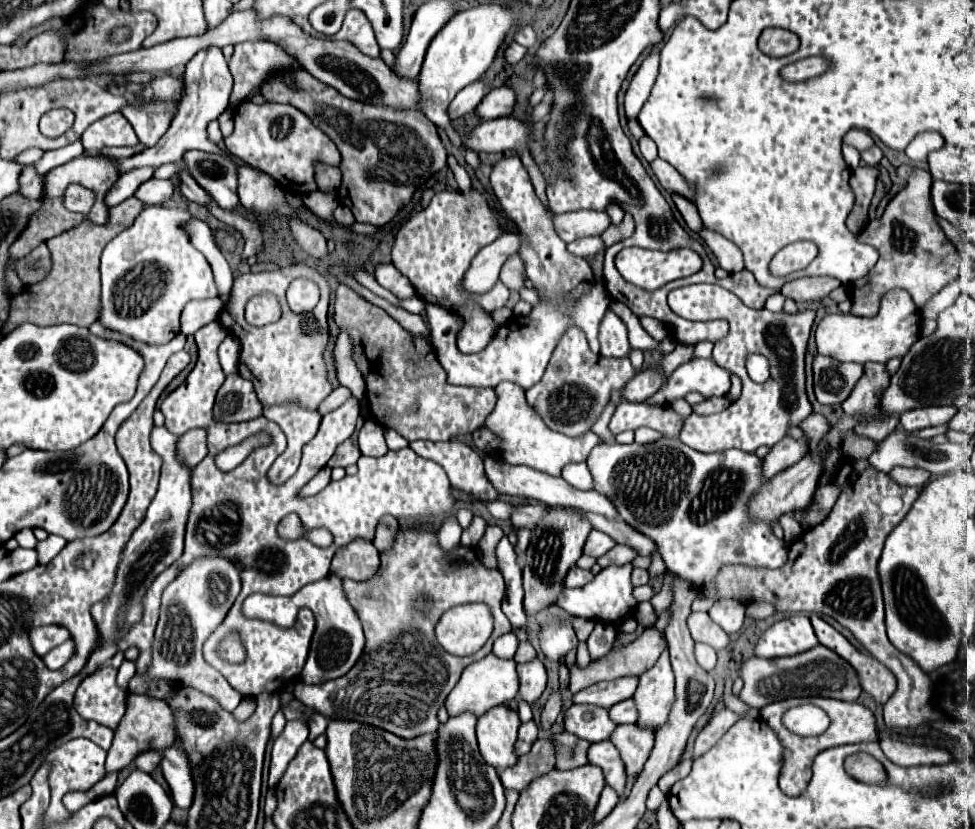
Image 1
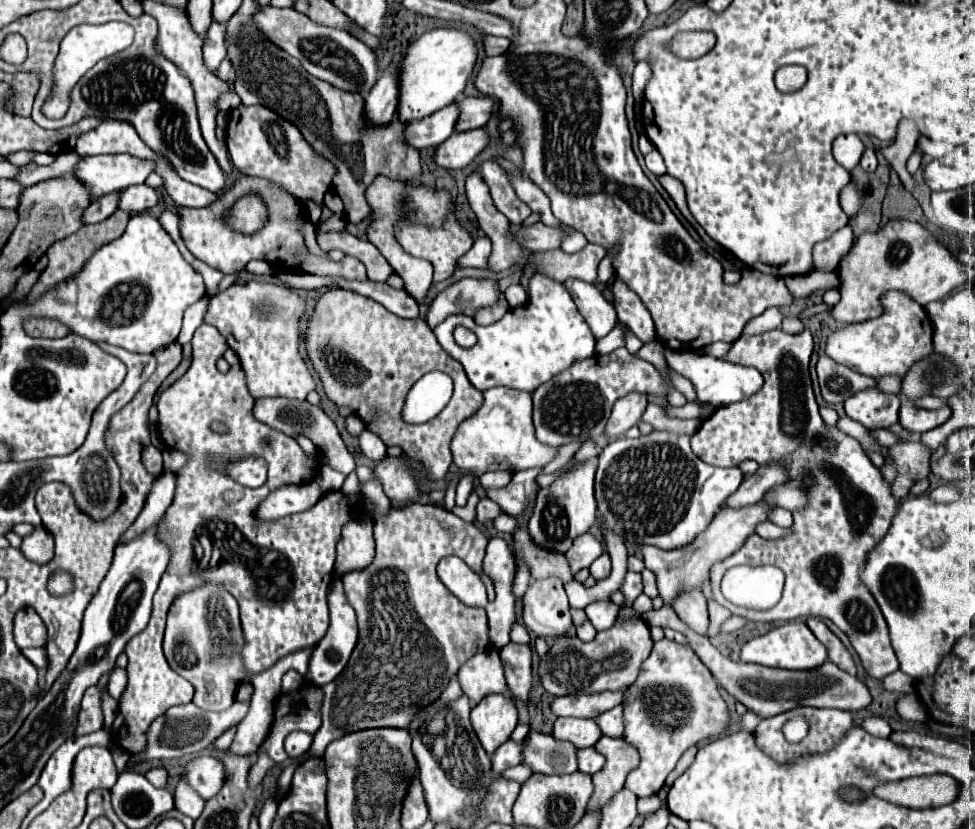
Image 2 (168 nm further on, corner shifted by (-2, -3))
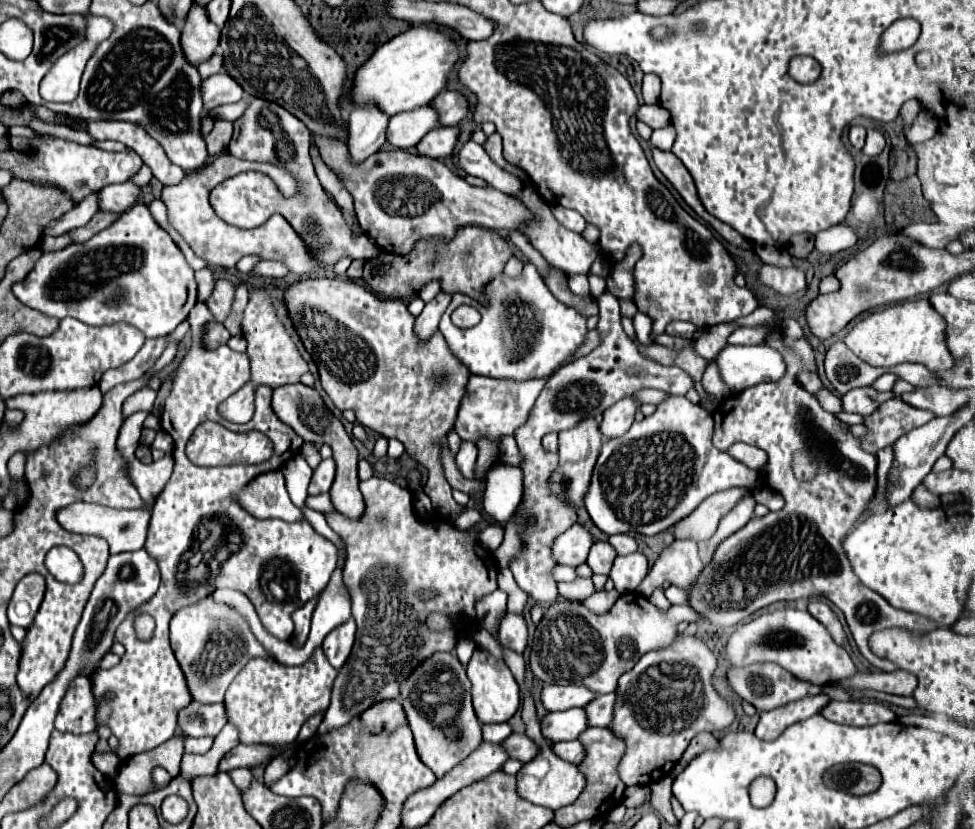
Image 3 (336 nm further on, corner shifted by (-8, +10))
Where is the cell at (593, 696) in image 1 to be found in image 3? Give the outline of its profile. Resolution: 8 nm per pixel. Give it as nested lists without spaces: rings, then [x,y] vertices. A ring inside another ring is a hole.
[[[568,684],[568,686],[544,686],[542,690],[542,704],[548,712],[556,710],[570,710],[570,708],[584,708],[596,698],[592,690],[586,690],[584,686],[578,684]]]

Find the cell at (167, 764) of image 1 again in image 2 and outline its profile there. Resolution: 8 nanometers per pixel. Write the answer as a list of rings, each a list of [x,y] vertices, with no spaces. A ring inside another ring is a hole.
[[[214,755],[196,757],[186,765],[184,775],[204,799],[212,799],[224,785],[224,765]]]

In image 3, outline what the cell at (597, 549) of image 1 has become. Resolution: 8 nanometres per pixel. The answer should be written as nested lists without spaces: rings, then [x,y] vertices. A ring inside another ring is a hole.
[[[574,524],[570,526],[564,534],[560,534],[554,540],[554,556],[560,564],[568,564],[568,566],[580,566],[586,562],[588,550],[594,544],[594,536],[582,526],[582,524]]]

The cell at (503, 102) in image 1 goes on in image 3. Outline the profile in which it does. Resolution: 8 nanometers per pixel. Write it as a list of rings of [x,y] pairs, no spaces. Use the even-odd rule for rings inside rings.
[[[444,90],[432,102],[440,114],[440,126],[458,126],[470,114],[470,100],[462,92]]]

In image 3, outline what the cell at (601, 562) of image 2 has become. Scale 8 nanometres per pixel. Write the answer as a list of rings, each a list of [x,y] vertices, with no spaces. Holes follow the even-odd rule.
[[[596,542],[588,554],[588,560],[586,564],[592,568],[594,574],[604,574],[608,576],[610,574],[610,566],[614,564],[614,558],[616,558],[616,550],[608,544],[608,542]]]

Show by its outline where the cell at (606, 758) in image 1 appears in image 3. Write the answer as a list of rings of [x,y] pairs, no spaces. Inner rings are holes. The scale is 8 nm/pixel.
[[[574,740],[574,742],[556,742],[552,748],[554,748],[554,754],[558,754],[562,760],[572,762],[572,764],[582,762],[582,756],[586,756],[586,750],[584,750],[580,740]]]

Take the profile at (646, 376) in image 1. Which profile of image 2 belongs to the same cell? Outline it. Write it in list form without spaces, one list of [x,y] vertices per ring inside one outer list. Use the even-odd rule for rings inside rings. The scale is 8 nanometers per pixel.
[[[626,395],[624,399],[618,399],[606,423],[604,437],[608,441],[614,441],[616,437],[624,435],[630,427],[634,427],[642,419],[646,405],[648,405],[648,399],[644,399],[644,395]]]

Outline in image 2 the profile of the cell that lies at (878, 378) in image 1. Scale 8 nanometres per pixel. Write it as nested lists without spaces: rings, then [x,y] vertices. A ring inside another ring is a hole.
[[[876,387],[852,395],[844,403],[846,415],[866,429],[886,429],[898,421],[900,399],[896,395],[884,395]]]

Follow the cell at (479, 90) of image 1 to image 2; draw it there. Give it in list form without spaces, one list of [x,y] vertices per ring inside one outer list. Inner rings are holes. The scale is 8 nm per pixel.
[[[448,105],[432,113],[430,117],[424,117],[420,121],[410,121],[404,127],[404,139],[408,145],[412,145],[418,151],[436,147],[454,133],[456,117],[458,117],[456,105]]]

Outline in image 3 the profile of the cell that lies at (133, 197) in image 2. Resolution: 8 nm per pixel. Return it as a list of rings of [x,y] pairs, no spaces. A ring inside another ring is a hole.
[[[126,180],[122,184],[110,184],[98,192],[100,198],[100,210],[110,210],[110,212],[126,212],[134,202],[138,200],[142,188],[136,186],[134,182]]]

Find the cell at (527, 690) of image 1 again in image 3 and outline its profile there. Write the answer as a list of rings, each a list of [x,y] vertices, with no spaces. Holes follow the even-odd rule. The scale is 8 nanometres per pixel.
[[[506,614],[506,618],[500,624],[500,632],[498,632],[498,640],[504,648],[514,650],[516,654],[524,654],[526,646],[528,646],[528,626],[526,620],[518,614]]]

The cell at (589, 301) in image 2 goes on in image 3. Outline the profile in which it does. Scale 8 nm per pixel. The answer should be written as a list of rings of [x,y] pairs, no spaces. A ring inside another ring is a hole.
[[[524,186],[520,200],[538,216],[538,222],[532,222],[532,224],[528,224],[528,226],[524,228],[524,236],[526,236],[526,238],[532,242],[532,246],[546,258],[546,262],[552,264],[552,266],[556,266],[556,268],[560,268],[560,270],[564,270],[568,276],[574,276],[574,274],[584,274],[584,276],[588,276],[588,274],[590,274],[590,266],[592,266],[592,262],[594,262],[594,258],[596,258],[596,252],[594,252],[592,244],[586,242],[580,234],[570,232],[570,230],[566,230],[564,226],[560,226],[560,224],[554,220],[552,212],[550,212],[550,206],[540,198],[540,194],[538,194],[538,190],[536,190],[534,186]]]

